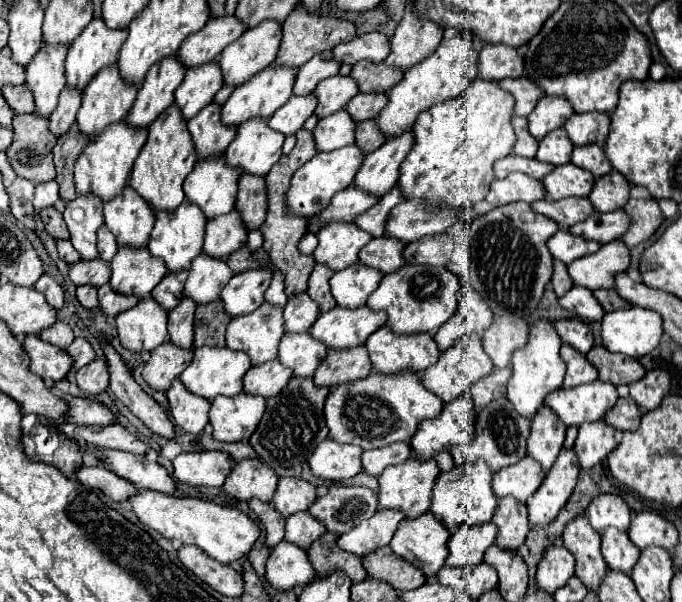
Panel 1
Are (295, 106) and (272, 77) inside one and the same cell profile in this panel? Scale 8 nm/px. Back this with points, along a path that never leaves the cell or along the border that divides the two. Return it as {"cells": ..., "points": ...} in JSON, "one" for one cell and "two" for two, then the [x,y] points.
{"cells":"two","points":[[268,119],[277,111],[277,108],[285,104],[293,95]]}

